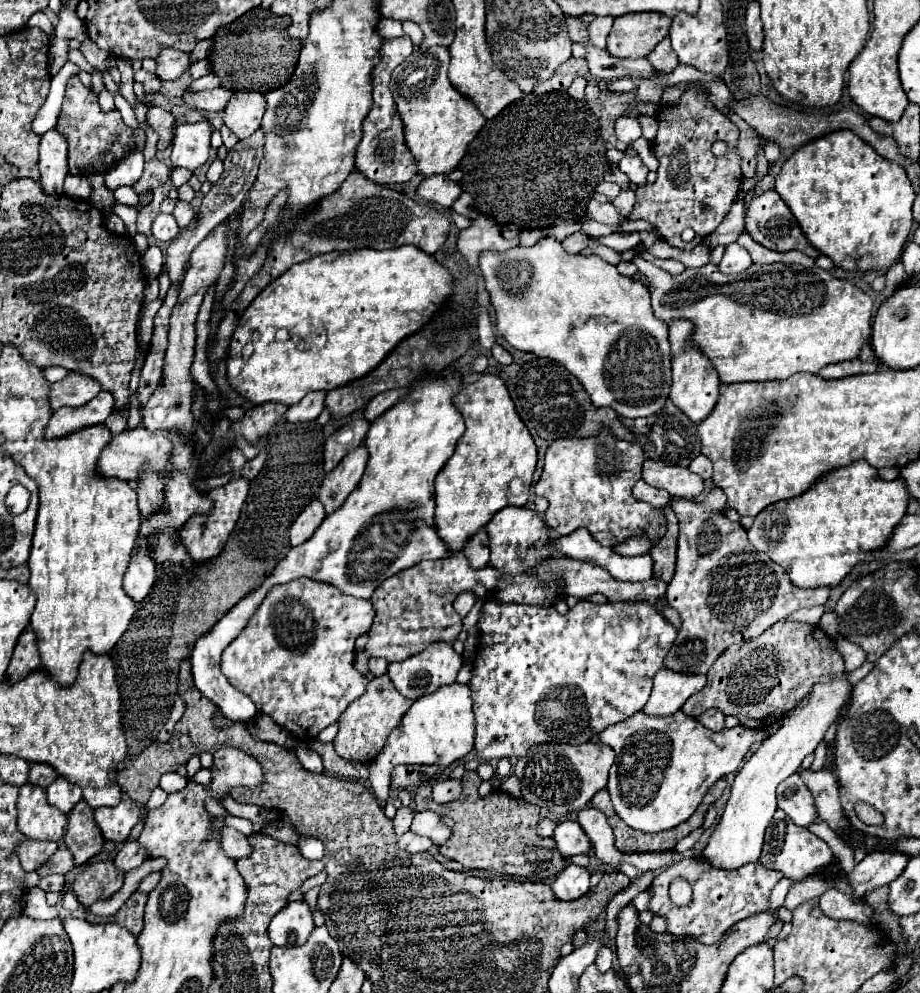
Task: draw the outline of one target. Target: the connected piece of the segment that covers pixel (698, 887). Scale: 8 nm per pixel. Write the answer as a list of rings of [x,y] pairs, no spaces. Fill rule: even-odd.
[[[684,857],[680,863],[670,865],[666,871],[662,871],[654,881],[652,881],[652,903],[650,911],[654,915],[664,915],[668,919],[668,933],[672,935],[686,935],[692,937],[704,945],[716,943],[726,929],[730,929],[736,921],[742,921],[750,915],[756,915],[760,911],[768,909],[768,895],[772,887],[782,879],[784,875],[780,871],[766,869],[762,863],[750,863],[744,865],[742,869],[734,871],[724,871],[724,869],[714,869],[710,867],[702,857]],[[682,877],[692,885],[694,897],[686,907],[678,907],[670,901],[668,887],[672,879]]]

